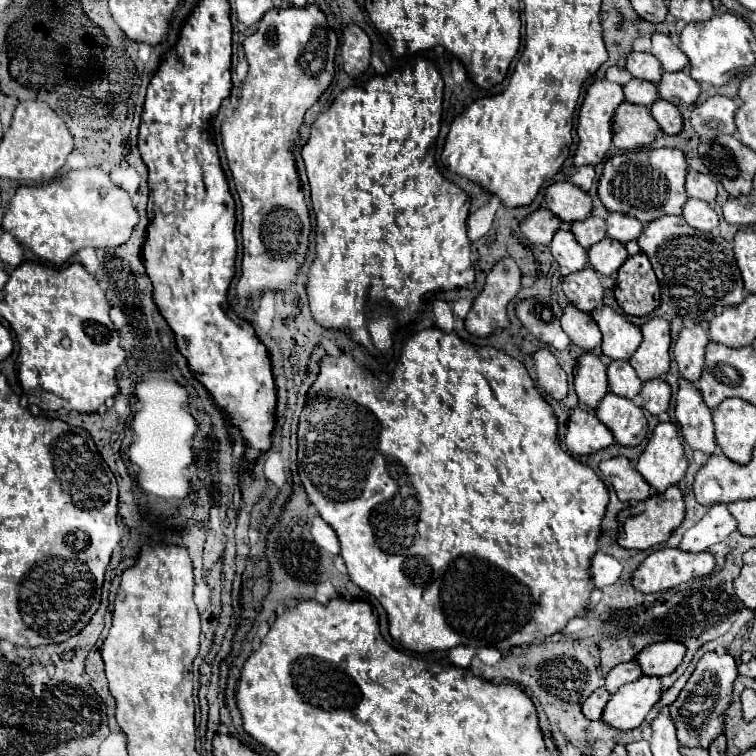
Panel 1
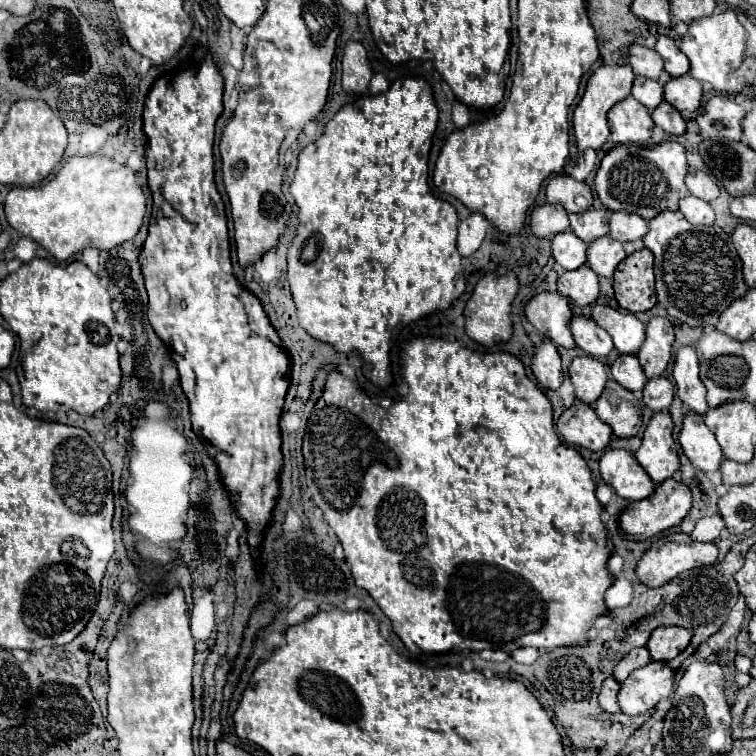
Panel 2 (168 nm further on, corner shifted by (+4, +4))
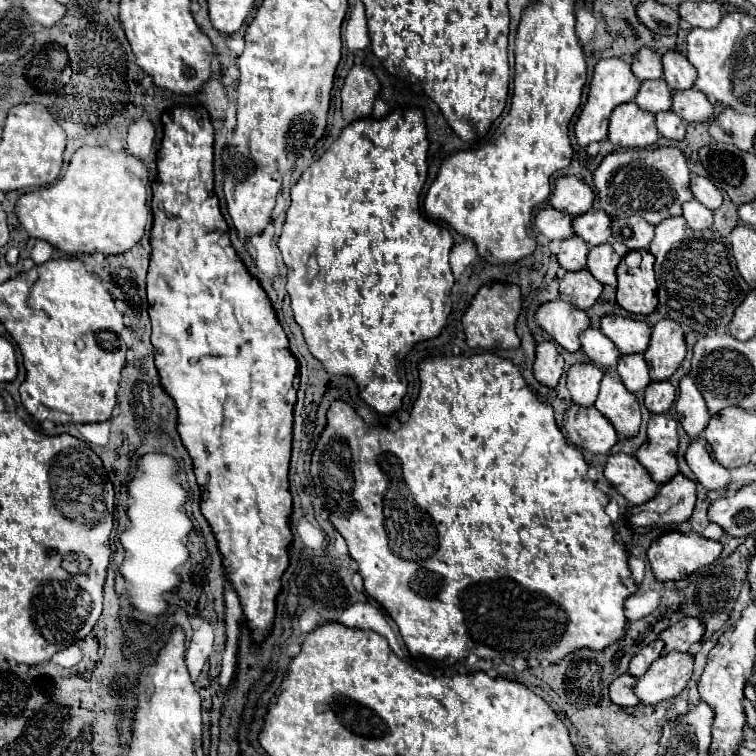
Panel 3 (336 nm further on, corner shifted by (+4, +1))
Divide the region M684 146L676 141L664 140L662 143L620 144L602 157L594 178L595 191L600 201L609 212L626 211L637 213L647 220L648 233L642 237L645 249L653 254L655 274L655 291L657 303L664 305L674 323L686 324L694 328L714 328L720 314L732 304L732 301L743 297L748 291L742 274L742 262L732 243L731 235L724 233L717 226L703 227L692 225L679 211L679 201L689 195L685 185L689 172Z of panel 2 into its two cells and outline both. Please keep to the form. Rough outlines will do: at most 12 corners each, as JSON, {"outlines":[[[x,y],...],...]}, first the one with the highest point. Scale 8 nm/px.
{"outlines":[[[620,144],[595,191],[649,220],[689,195],[684,146]],[[679,210],[647,223],[657,303],[714,328],[749,288],[731,235]]]}

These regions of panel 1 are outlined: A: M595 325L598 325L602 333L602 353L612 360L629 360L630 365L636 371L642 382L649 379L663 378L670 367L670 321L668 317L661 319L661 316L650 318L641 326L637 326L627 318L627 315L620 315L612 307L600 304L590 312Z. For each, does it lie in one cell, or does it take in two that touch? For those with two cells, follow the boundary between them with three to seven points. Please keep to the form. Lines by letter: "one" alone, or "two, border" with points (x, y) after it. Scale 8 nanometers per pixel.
A: two, border (641, 326), (641, 340), (629, 359)

